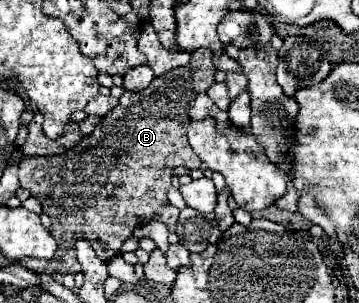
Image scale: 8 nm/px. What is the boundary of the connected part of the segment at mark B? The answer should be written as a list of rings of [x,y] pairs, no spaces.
[[[194,50],[188,66],[154,78],[154,84],[140,92],[124,92],[94,134],[80,140],[72,150],[60,156],[22,158],[20,184],[40,200],[52,220],[50,234],[58,242],[56,254],[48,260],[48,274],[81,271],[74,244],[82,238],[92,244],[98,258],[110,260],[138,224],[158,220],[174,232],[180,210],[168,202],[166,190],[172,186],[174,168],[200,168],[202,164],[186,136],[188,106],[192,106],[196,94],[208,90],[214,82],[214,72],[212,52]]]

